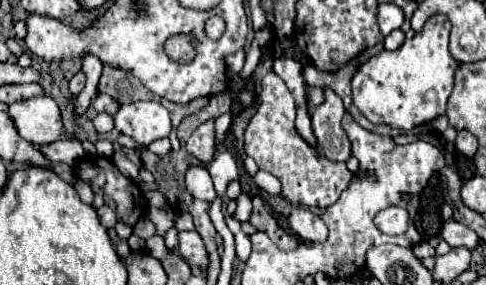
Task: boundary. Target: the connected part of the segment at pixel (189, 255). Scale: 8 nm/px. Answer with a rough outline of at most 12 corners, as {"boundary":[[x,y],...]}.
{"boundary":[[179,231],[179,255],[205,269],[207,251],[197,231]]}

